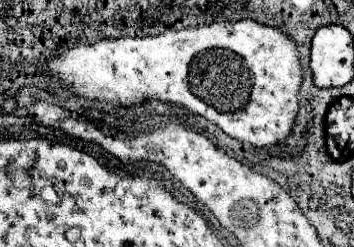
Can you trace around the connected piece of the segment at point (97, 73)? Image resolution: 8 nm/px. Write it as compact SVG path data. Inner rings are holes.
M221 20L211 26L169 30L151 38L101 40L91 46L77 44L75 48L61 50L59 56L47 62L47 68L65 86L73 88L75 94L121 106L133 106L149 98L173 102L211 120L227 136L251 146L273 146L291 134L291 126L299 112L299 86L303 74L295 42L281 30L263 26L255 20ZM193 90L207 90L207 102L197 98Z

